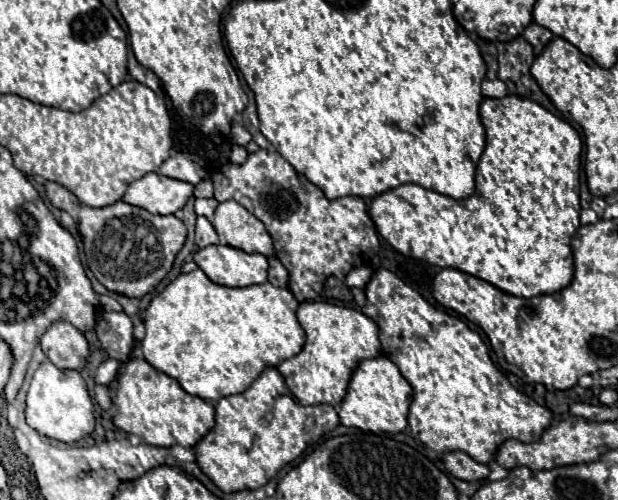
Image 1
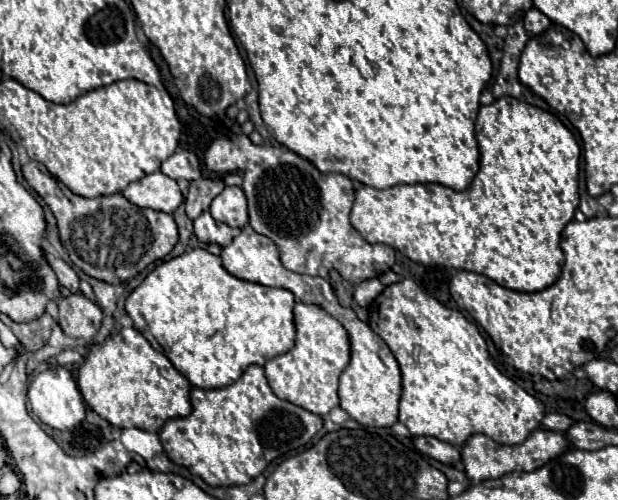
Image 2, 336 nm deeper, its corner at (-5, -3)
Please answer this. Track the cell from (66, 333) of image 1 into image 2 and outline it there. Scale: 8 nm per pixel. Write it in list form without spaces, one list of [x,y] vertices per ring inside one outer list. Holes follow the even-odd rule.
[[[82,293],[64,295],[58,307],[60,307],[58,323],[62,331],[70,337],[92,341],[92,337],[98,333],[102,325],[102,317],[104,317],[102,309]]]

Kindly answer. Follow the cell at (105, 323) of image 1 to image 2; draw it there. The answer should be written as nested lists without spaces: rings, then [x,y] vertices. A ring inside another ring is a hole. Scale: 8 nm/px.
[[[42,249],[42,251],[44,251],[44,259],[48,261],[48,265],[54,269],[60,285],[66,287],[66,289],[72,291],[72,293],[78,293],[78,291],[80,291],[80,279],[78,279],[78,275],[74,273],[74,269],[72,269],[66,261],[62,261],[62,259],[56,257],[54,253],[50,253],[50,249]]]

